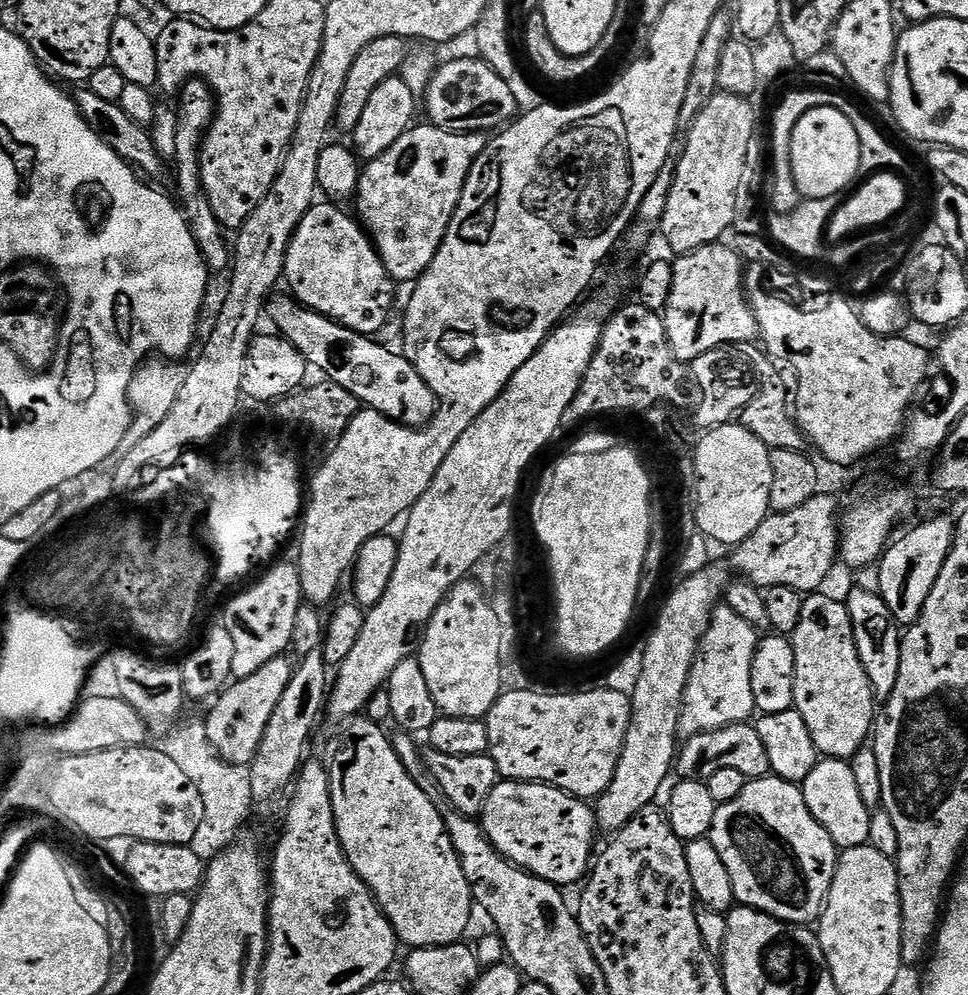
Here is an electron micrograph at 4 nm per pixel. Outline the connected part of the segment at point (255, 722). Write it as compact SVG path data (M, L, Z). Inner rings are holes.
M287 655L274 658L266 662L262 670L250 674L250 678L229 683L211 705L212 713L206 717L208 737L216 753L226 762L251 765L258 742L262 742L262 734L266 734L266 722L270 722L270 714L274 714L274 706L278 706L282 690L286 690L292 681L294 664L288 659Z

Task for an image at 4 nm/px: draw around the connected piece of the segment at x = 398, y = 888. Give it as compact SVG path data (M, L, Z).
M356 718L347 725L348 728L348 737L340 744L340 749L336 752L336 757L333 758L332 764L330 760L330 798L332 799L332 805L334 806L334 826L336 827L336 833L338 834L338 842L342 846L342 850L346 854L346 858L350 862L352 869L358 874L358 878L362 880L364 885L368 887L369 891L372 892L372 897L376 899L377 906L383 910L384 916L390 922L390 926L396 931L396 939L401 945L409 944L409 949L418 949L418 948L434 948L434 947L446 947L448 944L458 944L465 939L464 931L468 928L468 923L472 920L472 908L474 912L474 901L472 898L472 891L470 890L470 882L466 882L466 874L462 874L462 862L458 862L458 854L454 850L452 845L452 839L448 833L448 827L444 825L444 812L441 809L436 809L436 804L419 788L416 783L418 783L417 777L409 776L408 771L402 766L402 762L398 758L398 754L394 750L392 741L390 739L389 733L384 733L385 729L381 725L375 724L374 722L368 720L367 718Z

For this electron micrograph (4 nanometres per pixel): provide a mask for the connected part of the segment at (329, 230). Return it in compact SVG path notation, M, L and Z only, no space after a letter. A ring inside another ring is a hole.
M317 202L304 215L300 225L296 227L284 259L283 279L286 284L288 280L292 287L291 295L305 308L321 312L323 316L328 316L364 336L375 337L378 334L376 332L388 324L388 315L392 312L392 299L396 296L398 284L386 270L380 253L376 251L376 245L372 243L361 221L355 215L347 216L340 208L343 207L332 202Z

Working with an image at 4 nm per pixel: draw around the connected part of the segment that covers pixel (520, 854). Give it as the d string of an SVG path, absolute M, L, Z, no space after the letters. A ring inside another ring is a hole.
M501 779L490 794L482 813L482 831L498 854L517 868L523 868L532 876L557 886L579 885L589 875L590 865L594 860L592 828L595 824L596 813L585 801L568 796L548 784L523 784L521 780Z

